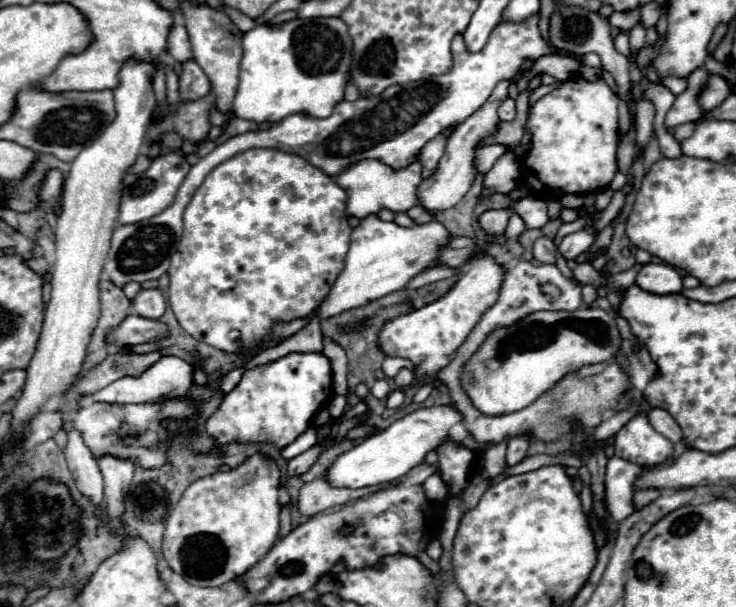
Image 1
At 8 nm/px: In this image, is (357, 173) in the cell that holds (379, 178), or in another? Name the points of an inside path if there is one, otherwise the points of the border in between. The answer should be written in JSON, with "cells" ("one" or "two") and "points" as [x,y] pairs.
{"cells":"one","points":[[368,175]]}

